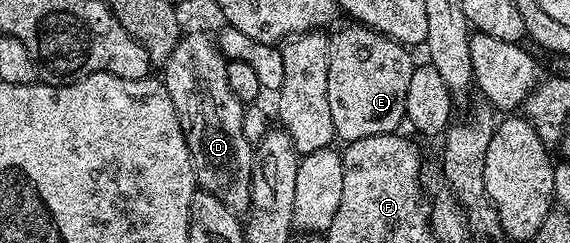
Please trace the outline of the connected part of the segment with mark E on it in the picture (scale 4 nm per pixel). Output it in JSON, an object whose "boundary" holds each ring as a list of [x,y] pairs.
{"boundary":[[[351,25],[355,27],[343,27],[340,31],[332,30],[330,32],[327,44],[329,45],[329,89],[327,96],[329,97],[329,113],[333,113],[333,125],[335,126],[336,136],[344,144],[357,141],[361,137],[377,137],[378,135],[394,135],[400,130],[399,126],[404,126],[407,118],[407,110],[405,109],[405,93],[409,93],[409,77],[413,77],[417,66],[416,60],[411,60],[411,55],[406,46],[398,43],[396,39],[390,39],[389,36],[383,35],[380,31],[374,31],[372,27],[366,25]]]}

